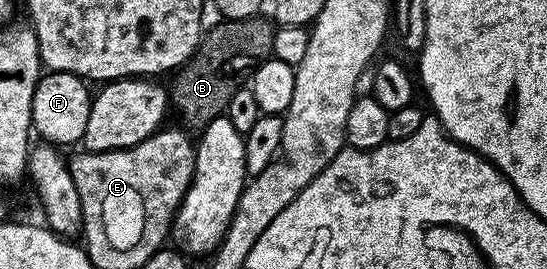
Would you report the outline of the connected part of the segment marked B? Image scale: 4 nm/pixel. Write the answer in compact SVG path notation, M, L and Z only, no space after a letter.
M263 17L223 19L200 38L195 52L174 72L175 80L169 83L169 103L179 114L178 122L184 128L202 129L220 118L226 112L229 101L233 101L233 93L250 80L251 72L266 59L272 58L275 27L268 23Z

